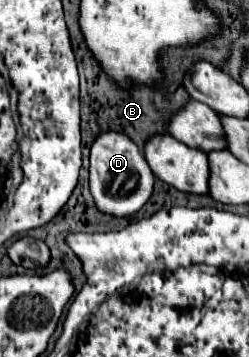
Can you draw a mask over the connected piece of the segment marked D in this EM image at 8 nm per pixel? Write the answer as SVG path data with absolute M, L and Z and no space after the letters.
M103 131L103 135L95 137L89 153L89 185L99 211L115 217L137 213L151 197L153 183L155 177L145 157L141 155L141 149L131 143L127 135L119 135L117 131Z

